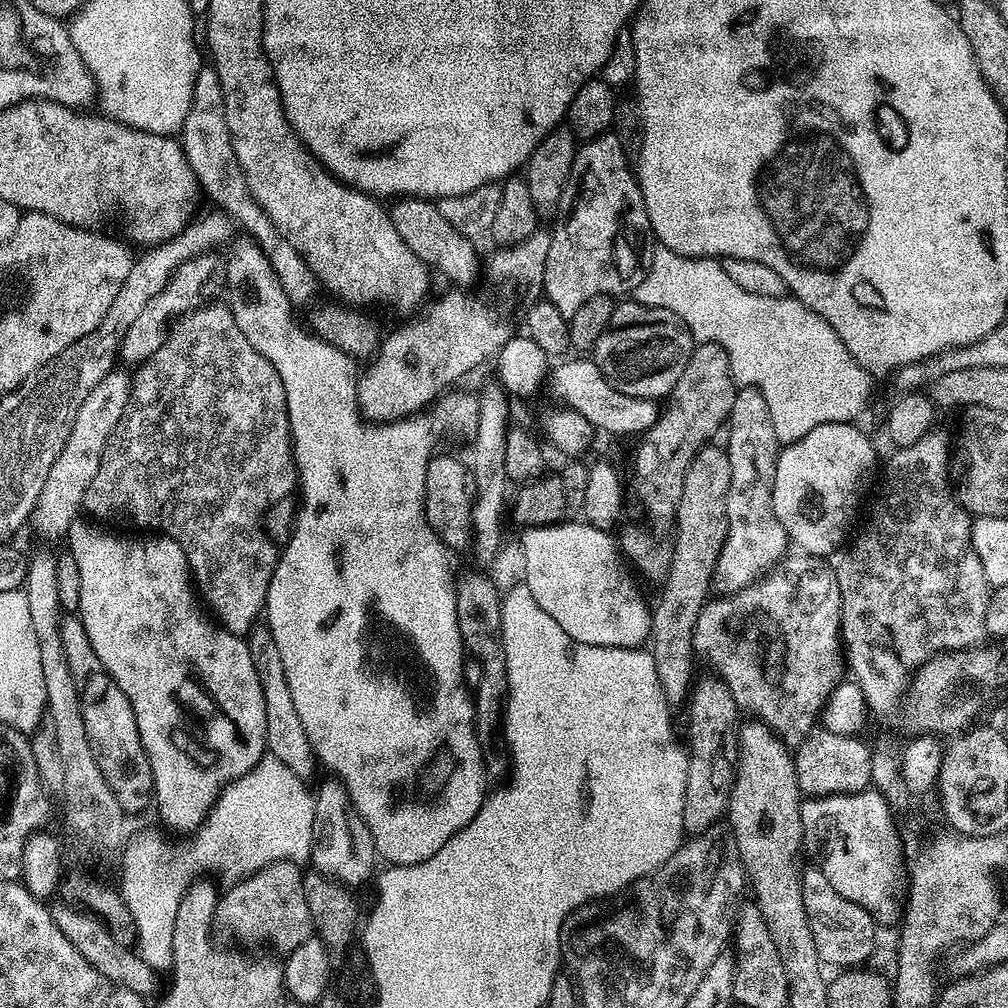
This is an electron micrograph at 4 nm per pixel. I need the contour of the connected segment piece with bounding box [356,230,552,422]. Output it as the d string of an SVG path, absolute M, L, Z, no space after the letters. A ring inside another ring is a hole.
M537 230L534 234L530 234L530 238L526 238L522 242L511 246L497 247L495 249L497 252L489 260L487 257L483 261L482 280L492 287L492 292L496 295L492 304L484 296L475 296L472 290L448 290L452 292L438 297L432 305L429 303L415 317L417 320L413 324L404 324L401 328L394 329L389 336L387 333L383 337L382 347L371 359L372 365L365 372L363 369L356 381L356 397L360 415L369 422L404 420L407 416L414 416L417 412L423 412L433 401L443 396L453 386L459 385L456 383L467 372L474 371L483 360L491 361L500 348L506 346L508 340L514 336L512 304L508 300L514 299L515 296L526 295L528 287L536 288L536 290L543 289L546 254L550 250L551 241L551 231Z

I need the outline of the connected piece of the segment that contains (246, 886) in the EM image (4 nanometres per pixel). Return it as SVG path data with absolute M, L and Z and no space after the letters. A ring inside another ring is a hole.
M276 860L262 870L235 881L228 893L216 904L216 923L246 942L270 941L282 954L292 952L302 942L311 939L314 929L310 908L306 906L301 865L291 860Z

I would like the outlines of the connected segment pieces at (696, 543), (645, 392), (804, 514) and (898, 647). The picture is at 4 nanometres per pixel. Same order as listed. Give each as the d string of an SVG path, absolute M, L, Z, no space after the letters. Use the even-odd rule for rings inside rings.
M712 447L701 448L686 470L682 498L674 521L676 549L673 547L670 552L672 562L668 579L662 586L664 593L652 608L650 651L654 670L658 674L662 694L666 694L668 703L673 706L683 705L694 687L692 635L697 635L702 619L700 611L708 600L718 554L728 533L728 495L732 482L730 458L723 447Z
M628 298L613 307L609 328L598 338L592 359L606 381L618 392L642 399L660 400L662 396L671 395L693 347L689 328L673 311L637 304L635 299Z
M852 422L814 426L810 434L787 445L776 457L774 510L788 531L789 541L795 547L797 544L801 553L831 557L831 552L835 553L849 539L864 491L873 487L872 475L878 472L876 448L871 438L856 426Z
M938 430L928 431L918 442L914 442L909 448L893 451L888 465L883 465L884 481L875 489L876 501L868 512L868 521L860 533L855 533L854 539L839 553L840 561L835 561L836 577L840 587L840 636L843 649L846 651L846 668L850 671L851 679L862 690L865 702L868 703L871 715L892 716L896 707L901 707L906 693L910 687L910 677L916 669L921 668L931 656L941 652L962 652L965 648L974 648L981 643L980 639L988 636L986 630L986 606L990 595L990 585L986 574L982 570L982 562L972 545L973 517L960 505L954 484L948 481L948 440Z

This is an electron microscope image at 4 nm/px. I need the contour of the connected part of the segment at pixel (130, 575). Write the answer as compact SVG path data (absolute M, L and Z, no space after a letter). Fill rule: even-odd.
M78 518L70 526L70 530L68 531L66 537L67 551L72 552L74 554L74 562L78 562L79 585L82 586L78 615L80 617L80 621L82 622L82 626L86 626L86 634L90 638L90 646L94 646L94 654L98 654L98 658L102 662L102 666L108 671L112 681L114 681L114 683L120 687L122 694L126 694L126 698L130 702L130 710L134 710L134 722L138 722L138 738L142 738L142 746L144 747L142 756L143 759L148 759L148 768L150 771L152 771L150 783L154 789L154 809L156 808L157 814L160 815L161 822L165 824L163 827L167 829L169 833L172 831L184 832L183 834L191 834L204 823L205 818L208 816L209 810L212 808L212 803L216 801L216 797L220 794L220 790L225 788L227 784L241 780L242 777L244 777L244 775L247 774L247 772L249 772L249 770L251 770L254 765L256 765L257 762L266 754L266 745L268 742L268 739L266 738L266 702L262 698L262 682L258 682L258 674L254 670L254 662L250 658L250 650L248 649L247 639L242 636L235 636L234 633L226 631L225 628L220 627L219 623L213 622L206 615L205 609L202 607L201 601L198 599L197 593L194 591L194 581L188 567L188 559L182 550L182 546L179 544L179 542L177 542L177 540L172 540L170 537L163 534L149 535L152 536L149 538L149 540L139 540L139 538L136 536L115 536L114 533L107 532L106 529L99 528L99 526L96 524L99 523L89 522L84 518Z

